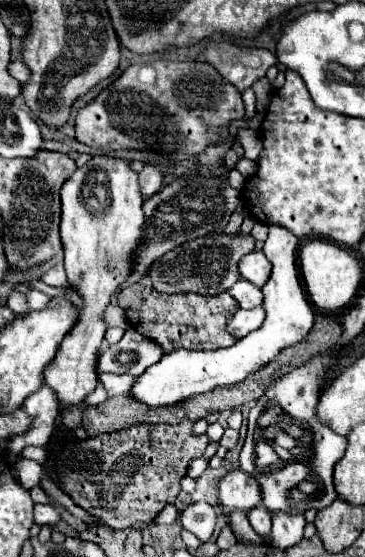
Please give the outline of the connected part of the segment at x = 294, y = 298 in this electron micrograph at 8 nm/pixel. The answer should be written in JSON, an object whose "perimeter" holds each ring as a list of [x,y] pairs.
{"perimeter":[[[270,224],[270,232],[262,252],[272,262],[274,270],[270,280],[262,288],[264,292],[262,308],[266,312],[266,320],[262,328],[250,332],[250,336],[244,336],[230,348],[222,348],[214,352],[176,350],[176,352],[164,354],[162,360],[146,368],[146,372],[136,378],[134,386],[130,388],[130,396],[150,408],[176,406],[198,394],[206,394],[218,386],[232,386],[246,380],[246,376],[270,364],[278,356],[278,352],[282,352],[290,344],[302,342],[314,324],[314,312],[300,286],[298,266],[296,266],[296,248],[298,248],[298,238],[292,232]]]}

